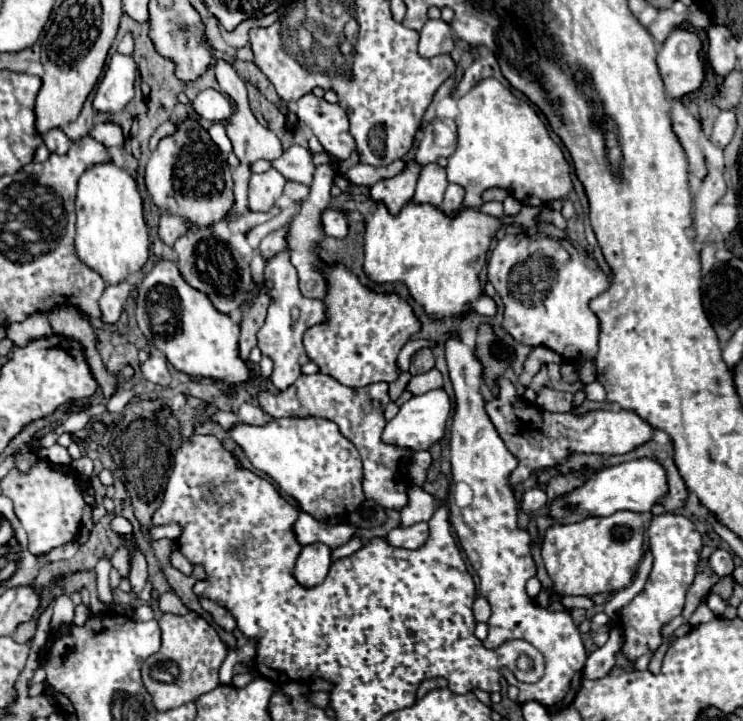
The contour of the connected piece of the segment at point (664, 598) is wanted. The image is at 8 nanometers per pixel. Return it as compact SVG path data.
M663 513L653 517L647 529L647 535L649 535L649 547L653 555L653 569L643 591L635 595L627 607L621 609L621 619L619 619L623 637L625 637L621 653L633 663L643 653L649 653L649 651L653 653L661 645L661 635L659 635L661 627L683 611L685 593L695 579L699 553L703 547L699 531L683 515Z

